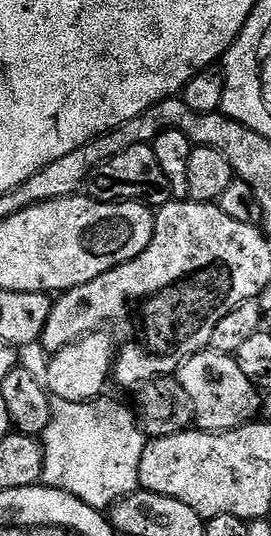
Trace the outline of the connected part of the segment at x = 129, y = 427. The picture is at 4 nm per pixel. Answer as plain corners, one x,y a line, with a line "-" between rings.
102,396
91,402
72,402
50,397
51,420
43,435
45,467
41,473
44,485
67,492
83,500
83,504
91,504
91,508
102,512
108,511
120,498
127,497
140,487
139,460
143,460
147,441
134,411
117,402
108,402
107,399

